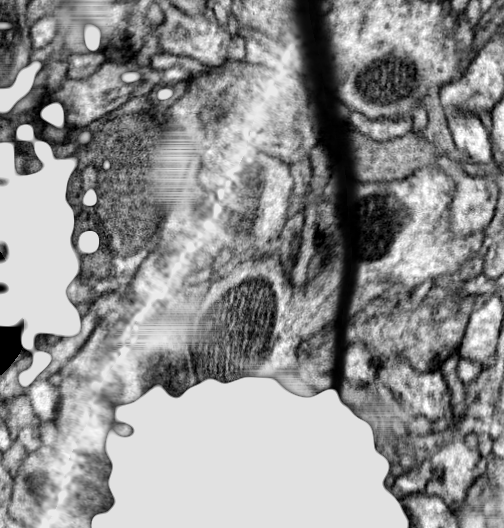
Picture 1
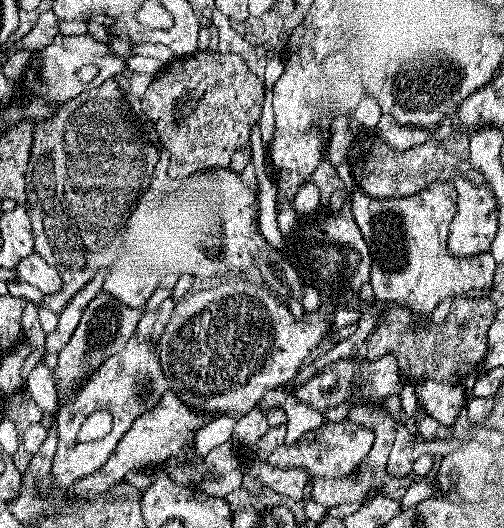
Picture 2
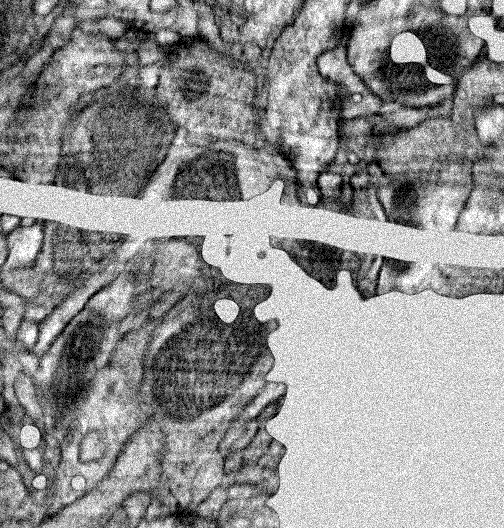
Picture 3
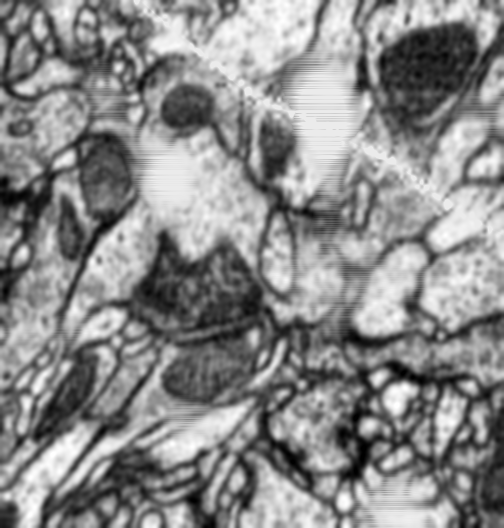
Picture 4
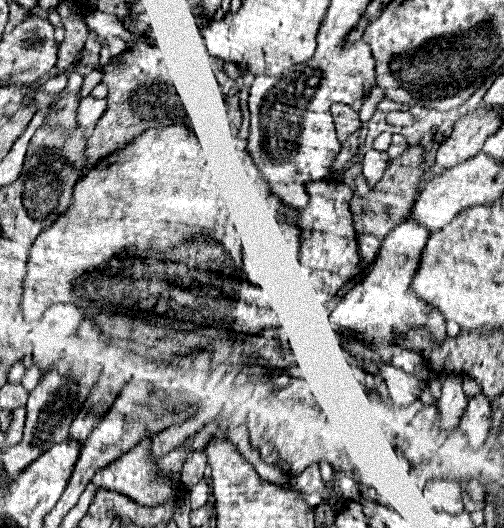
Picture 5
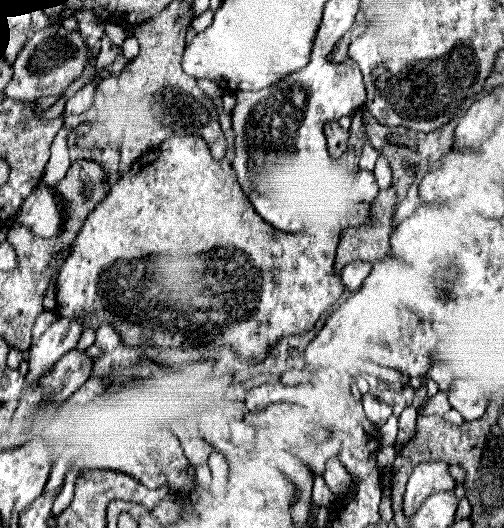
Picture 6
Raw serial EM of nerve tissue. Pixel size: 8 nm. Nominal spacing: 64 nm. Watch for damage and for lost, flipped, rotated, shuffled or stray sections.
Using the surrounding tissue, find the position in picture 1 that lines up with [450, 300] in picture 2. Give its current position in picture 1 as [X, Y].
[429, 285]

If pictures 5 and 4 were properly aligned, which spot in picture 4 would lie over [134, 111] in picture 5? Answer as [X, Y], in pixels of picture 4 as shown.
[167, 118]

